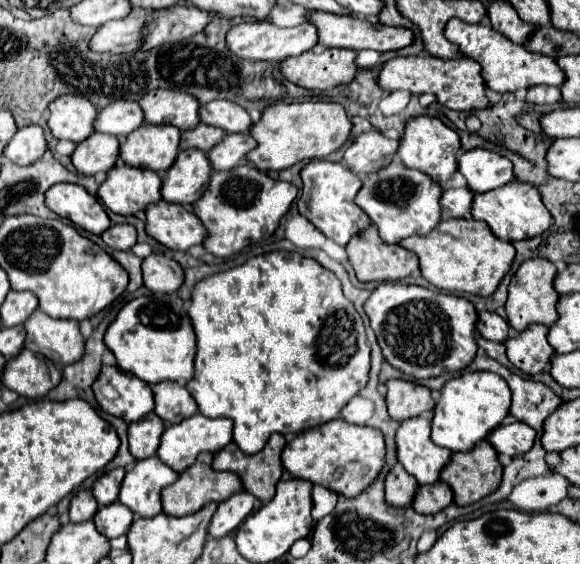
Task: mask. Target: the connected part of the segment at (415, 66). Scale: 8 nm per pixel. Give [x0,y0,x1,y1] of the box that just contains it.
[377,56,489,110]

